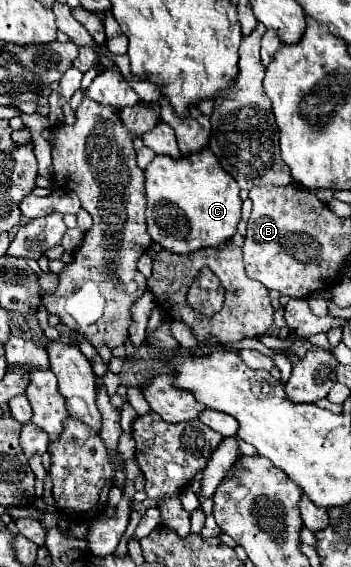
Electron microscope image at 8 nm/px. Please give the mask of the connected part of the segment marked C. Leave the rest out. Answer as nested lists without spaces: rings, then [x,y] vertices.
[[[206,147],[206,151],[196,151],[194,155],[184,155],[180,159],[170,159],[170,155],[156,155],[154,161],[144,171],[146,177],[146,221],[148,233],[154,243],[162,245],[172,253],[190,253],[204,247],[220,247],[232,239],[240,221],[240,187],[234,179],[222,171],[216,155]]]

